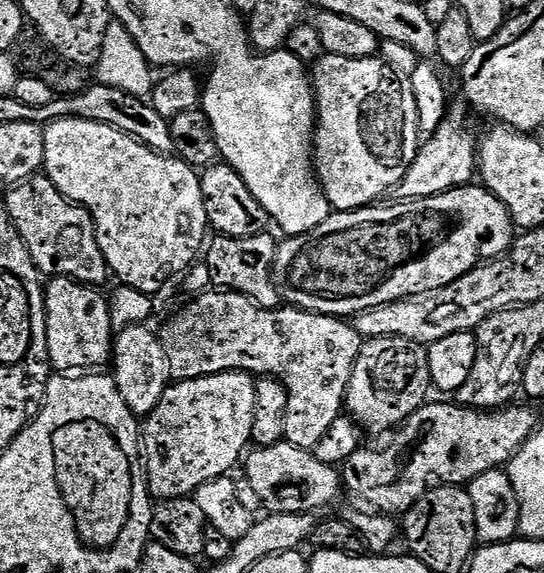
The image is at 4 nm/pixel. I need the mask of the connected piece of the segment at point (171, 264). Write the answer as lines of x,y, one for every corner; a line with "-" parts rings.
54,120
45,128
43,172
67,199
92,214
99,250
103,250
110,273
118,276
124,287
157,294
172,276
179,275
181,271
184,273
194,263
192,260
196,258
197,251
199,256
206,243
205,231
209,232
211,227
198,169
176,155
157,152
146,144
140,144
126,132
90,120

